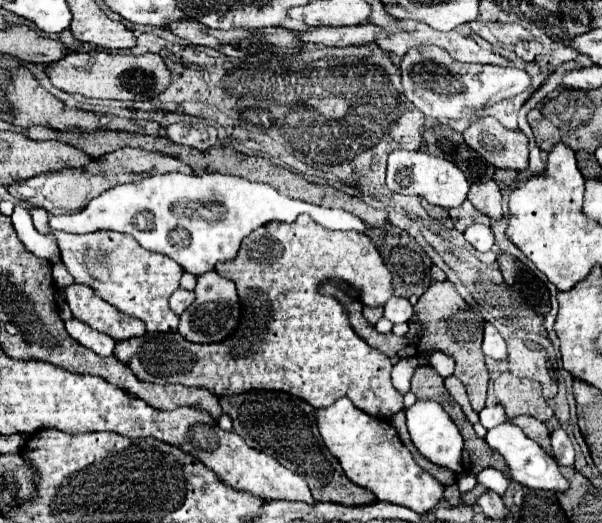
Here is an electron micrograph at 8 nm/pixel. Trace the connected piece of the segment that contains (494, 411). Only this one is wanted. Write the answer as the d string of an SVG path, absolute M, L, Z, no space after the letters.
M498 404L498 406L486 406L482 412L480 412L480 424L486 428L486 430L492 430L496 428L498 424L502 424L506 420L506 414L504 414L504 408Z

